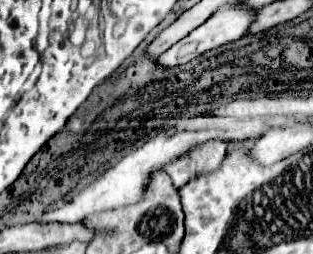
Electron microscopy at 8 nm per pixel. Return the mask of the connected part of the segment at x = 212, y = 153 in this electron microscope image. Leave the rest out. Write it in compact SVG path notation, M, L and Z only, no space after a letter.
M208 140L202 146L196 146L186 154L168 162L164 166L164 172L172 178L174 188L182 188L196 174L216 170L230 146L232 142L226 140Z

